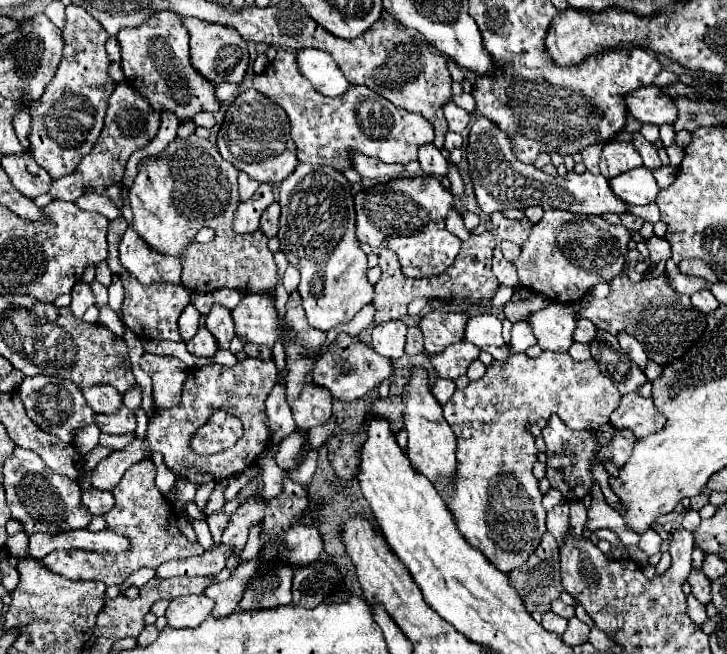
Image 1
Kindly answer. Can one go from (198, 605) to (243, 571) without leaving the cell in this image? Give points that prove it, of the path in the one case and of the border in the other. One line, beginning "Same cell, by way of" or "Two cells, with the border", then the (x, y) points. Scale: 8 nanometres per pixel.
Two cells, with the border (204, 594), (205, 596), (207, 596), (207, 598), (212, 598), (212, 601), (214, 601), (214, 608), (211, 612), (211, 615)

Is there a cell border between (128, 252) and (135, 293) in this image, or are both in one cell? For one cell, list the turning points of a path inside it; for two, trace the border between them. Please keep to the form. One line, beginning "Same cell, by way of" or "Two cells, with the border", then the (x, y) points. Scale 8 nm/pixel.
Two cells, with the border (128, 225), (119, 246), (120, 265), (123, 265), (123, 268), (129, 274), (132, 274), (132, 277), (137, 278), (141, 284), (149, 285), (161, 282)

